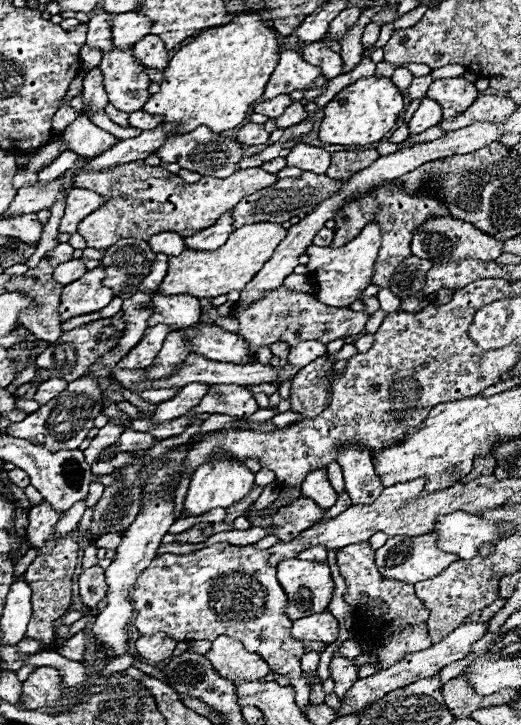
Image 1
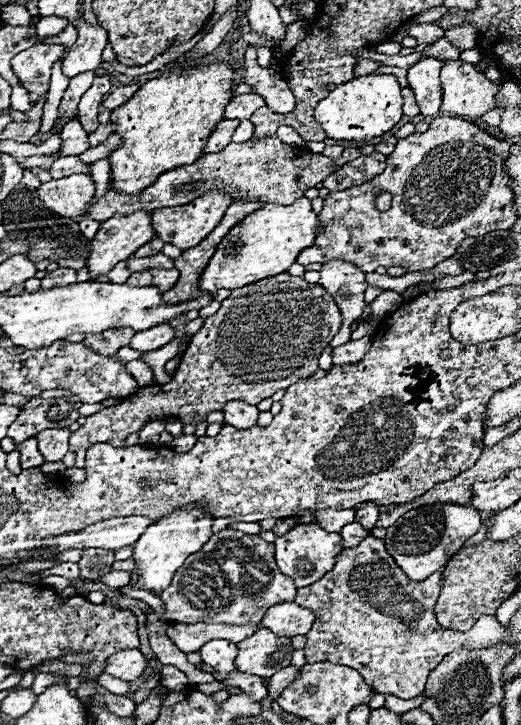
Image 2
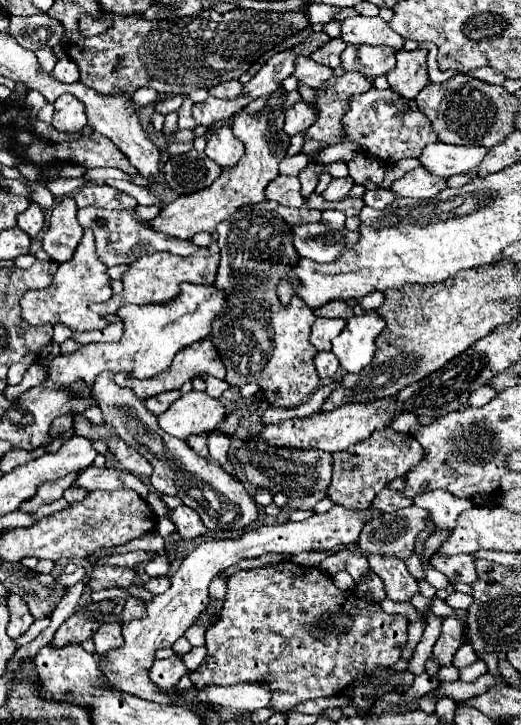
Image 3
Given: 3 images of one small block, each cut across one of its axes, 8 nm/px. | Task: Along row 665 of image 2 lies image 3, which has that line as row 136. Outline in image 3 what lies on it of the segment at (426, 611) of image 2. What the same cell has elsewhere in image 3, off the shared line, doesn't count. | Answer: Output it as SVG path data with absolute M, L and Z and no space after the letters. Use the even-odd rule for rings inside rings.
M372 86L368 92L350 96L348 112L342 116L342 128L346 142L356 142L362 152L378 158L384 164L398 162L406 156L418 158L430 142L438 142L432 122L428 122L428 118L418 110L416 102L396 94L392 88L380 90Z

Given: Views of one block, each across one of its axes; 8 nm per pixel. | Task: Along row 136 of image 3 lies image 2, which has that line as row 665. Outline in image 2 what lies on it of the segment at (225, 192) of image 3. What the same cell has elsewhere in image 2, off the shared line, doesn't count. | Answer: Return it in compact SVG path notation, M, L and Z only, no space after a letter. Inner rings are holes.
M268 628L258 630L256 634L238 642L236 646L238 670L260 678L270 678L272 674L276 674L276 670L290 666L292 660L290 638L278 638Z

